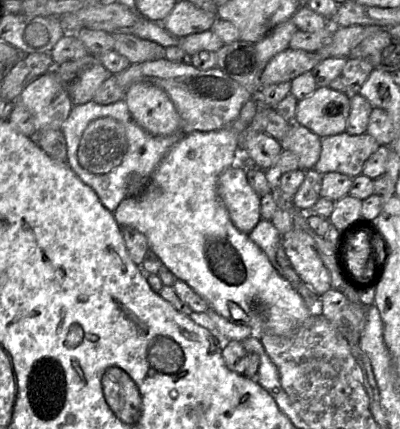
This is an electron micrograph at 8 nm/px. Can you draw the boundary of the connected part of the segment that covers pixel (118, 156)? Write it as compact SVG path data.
M102 117L91 121L84 130L77 157L87 171L106 174L121 164L126 151L123 125L111 117Z

